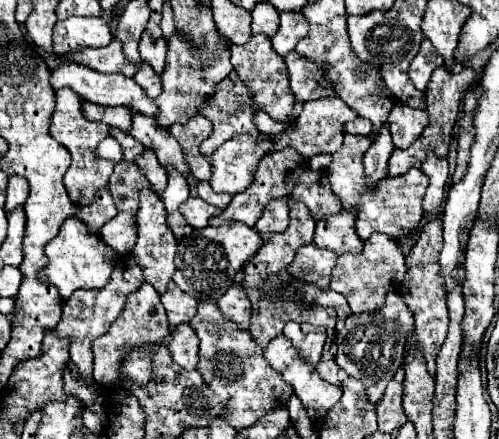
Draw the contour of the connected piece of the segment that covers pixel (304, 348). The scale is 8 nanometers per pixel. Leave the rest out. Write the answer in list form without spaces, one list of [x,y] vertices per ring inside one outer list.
[[[287,323],[287,331],[285,331],[287,339],[293,341],[293,345],[297,347],[299,355],[303,359],[307,359],[309,363],[317,363],[321,359],[321,349],[325,343],[325,333],[319,331],[303,331],[299,323]]]

